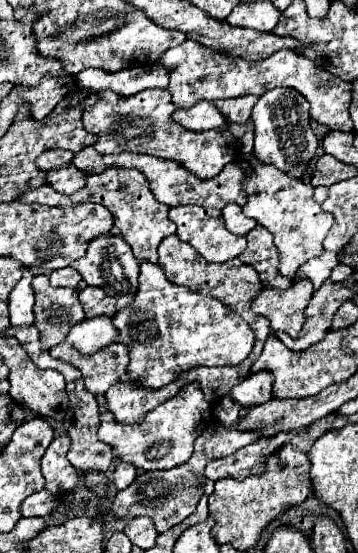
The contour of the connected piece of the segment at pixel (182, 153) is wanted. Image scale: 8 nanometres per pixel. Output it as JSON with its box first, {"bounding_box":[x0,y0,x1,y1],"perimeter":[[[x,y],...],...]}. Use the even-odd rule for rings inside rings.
{"bounding_box":[82,90,238,178],"perimeter":[[[142,90],[142,94],[134,94],[130,98],[120,98],[118,94],[100,92],[100,100],[86,110],[82,122],[86,130],[98,136],[94,148],[100,154],[116,154],[116,152],[142,152],[166,160],[174,160],[184,164],[186,170],[194,172],[198,178],[214,178],[220,170],[234,160],[238,142],[232,132],[202,132],[194,134],[172,120],[172,114],[178,106],[172,104],[172,96],[168,90]]]}

